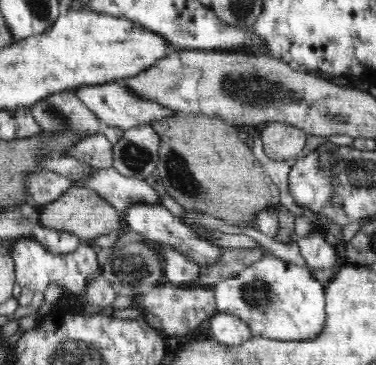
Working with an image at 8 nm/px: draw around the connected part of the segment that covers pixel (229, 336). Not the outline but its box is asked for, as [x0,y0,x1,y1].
[207,312,252,346]

